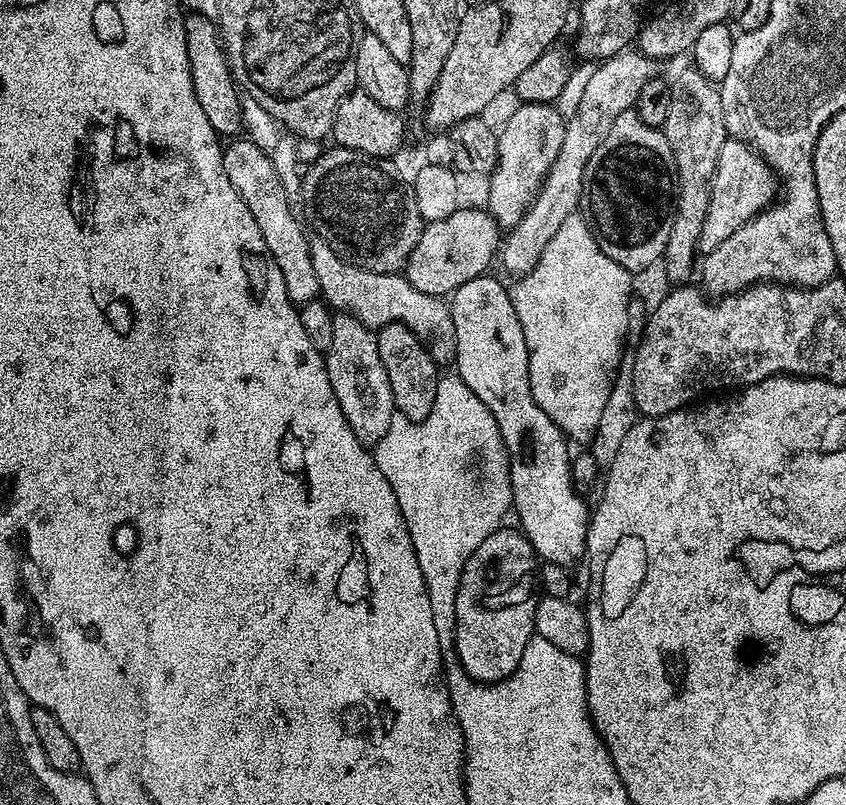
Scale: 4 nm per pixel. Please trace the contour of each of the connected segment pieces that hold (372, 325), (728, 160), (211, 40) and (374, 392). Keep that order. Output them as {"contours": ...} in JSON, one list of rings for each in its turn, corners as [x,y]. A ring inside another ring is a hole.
{"contours":[[[[313,237],[309,248],[321,297],[329,307],[352,314],[371,330],[379,330],[392,322],[402,322],[411,331],[409,333],[422,342],[435,362],[451,363],[455,359],[454,323],[449,303],[443,297],[423,294],[410,286],[407,277],[401,273],[374,272],[354,267],[337,255],[320,237]]],[[[728,138],[722,144],[718,158],[718,171],[715,174],[710,210],[707,211],[706,221],[699,234],[697,251],[702,254],[713,252],[730,238],[734,231],[745,225],[746,222],[768,208],[775,195],[772,186],[774,172],[771,165],[754,151],[749,145],[738,138]]],[[[189,11],[184,17],[184,30],[186,54],[190,60],[190,78],[194,82],[194,94],[198,97],[198,103],[210,126],[214,126],[217,136],[235,137],[241,131],[242,98],[238,93],[238,85],[232,78],[217,25],[209,17]]],[[[378,340],[373,344],[330,342],[324,357],[331,389],[334,390],[334,394],[340,396],[346,422],[350,422],[350,429],[354,430],[354,438],[358,438],[358,442],[365,446],[374,446],[382,442],[382,438],[386,438],[386,430],[390,430],[390,422],[394,415],[391,409],[384,410],[384,404],[392,406],[394,394],[390,388],[386,368],[380,359]]]]}

